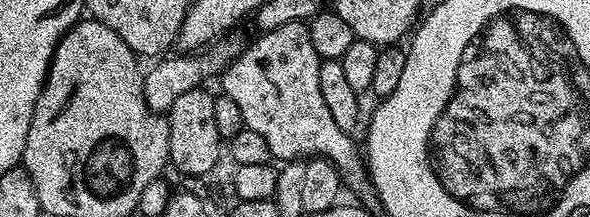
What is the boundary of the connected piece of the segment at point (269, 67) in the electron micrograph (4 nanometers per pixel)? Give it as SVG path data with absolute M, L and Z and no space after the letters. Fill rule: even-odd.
M293 20L288 22L284 26L276 26L276 30L271 32L263 32L257 37L259 40L254 40L250 45L243 47L239 51L238 56L230 61L226 71L221 73L220 81L222 80L221 91L228 97L232 98L232 102L236 102L236 106L240 106L240 114L244 114L244 125L247 128L256 130L256 134L260 134L260 138L264 138L264 142L268 142L268 150L270 151L271 157L275 161L285 162L288 160L302 160L303 158L313 158L315 156L322 156L328 162L332 162L332 166L336 166L336 170L340 174L343 185L347 189L350 188L354 192L370 192L372 185L370 183L370 177L368 175L368 169L363 156L358 148L354 145L355 137L347 134L344 130L340 130L340 126L336 126L336 122L332 119L332 113L328 111L328 106L324 106L324 98L320 95L320 66L322 60L316 54L316 46L312 46L312 34L310 33L309 27L301 20Z

